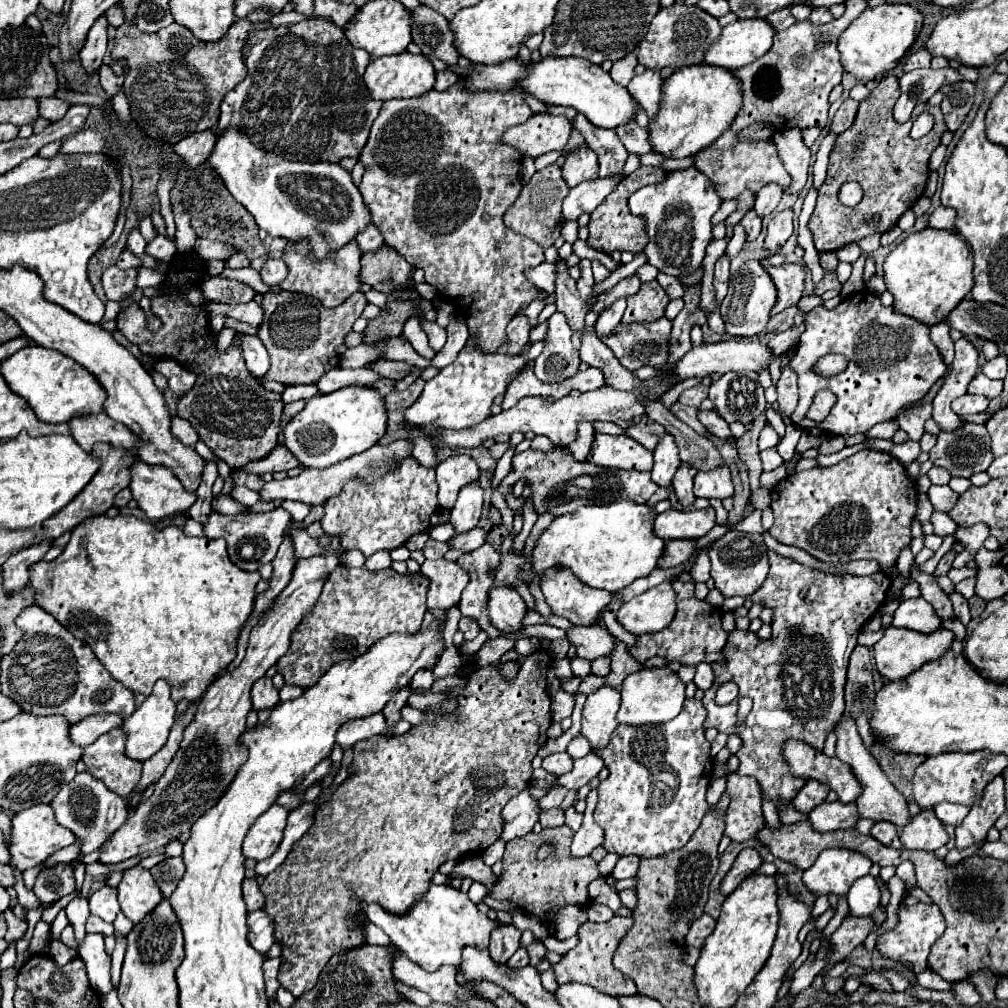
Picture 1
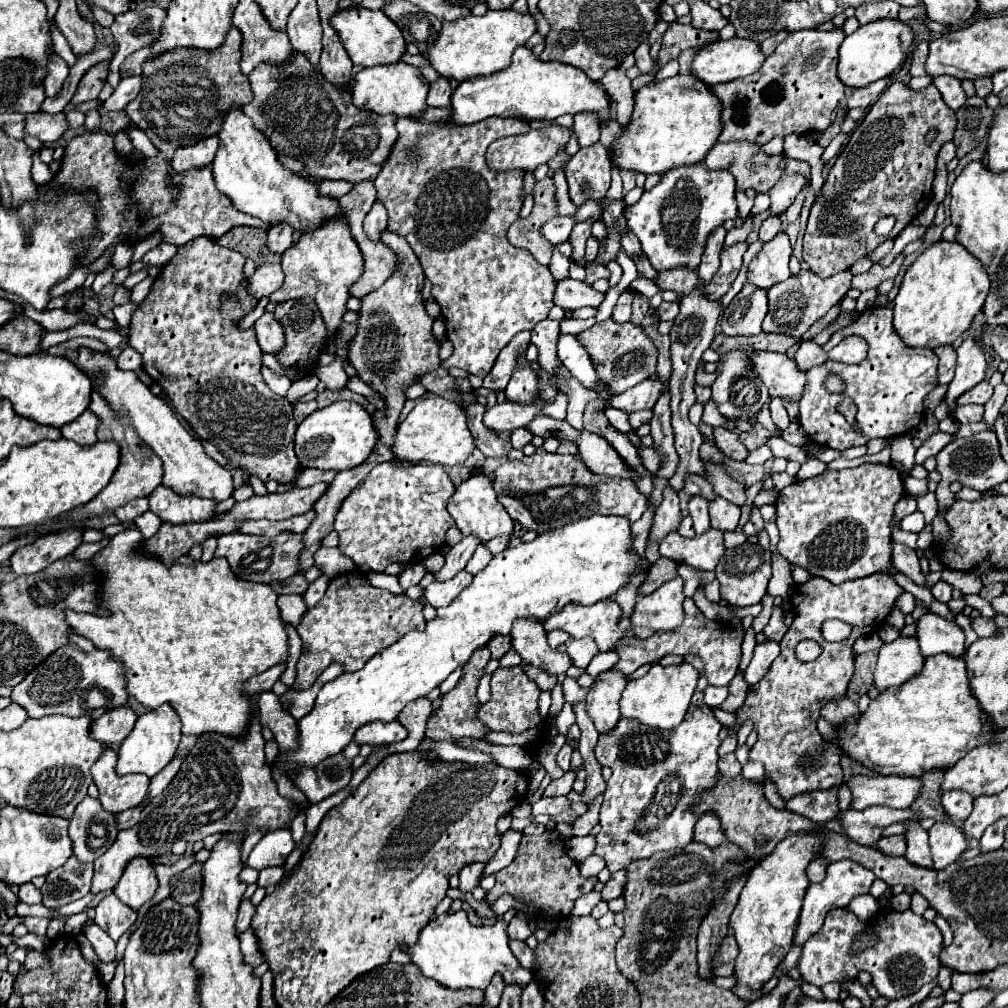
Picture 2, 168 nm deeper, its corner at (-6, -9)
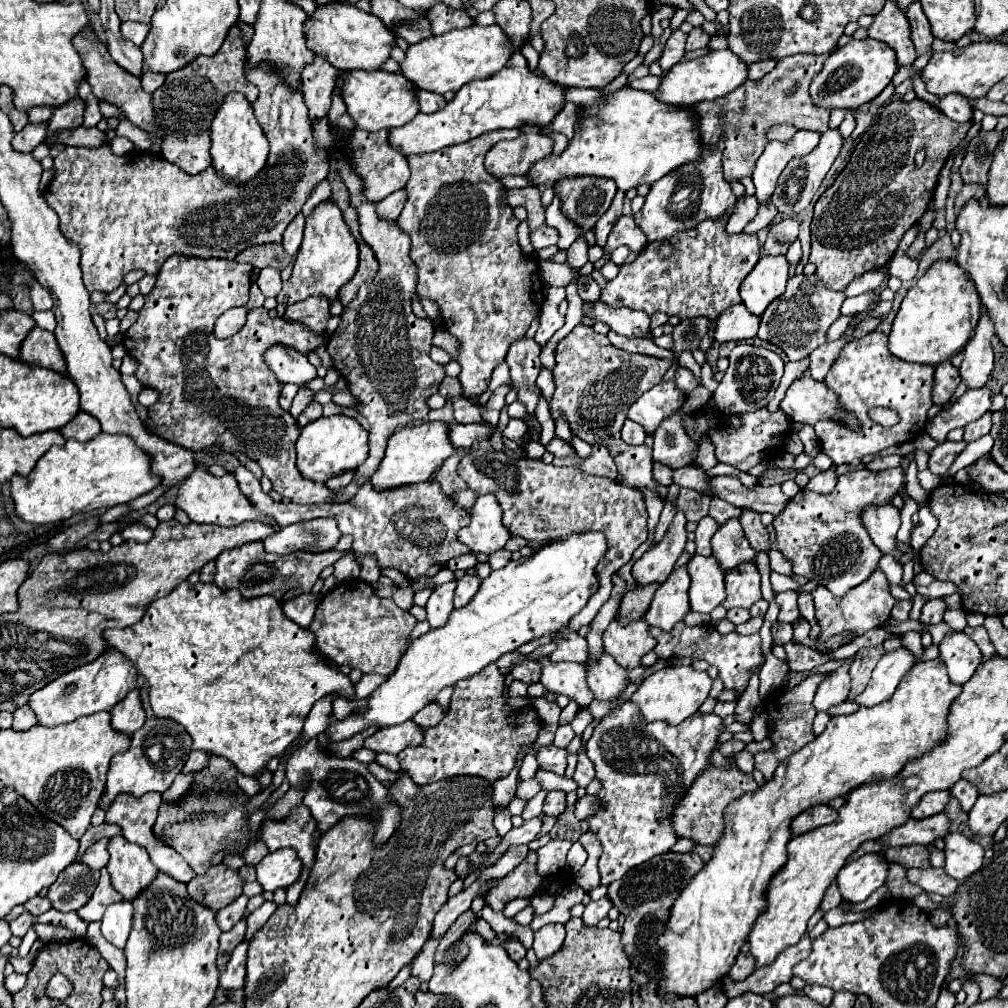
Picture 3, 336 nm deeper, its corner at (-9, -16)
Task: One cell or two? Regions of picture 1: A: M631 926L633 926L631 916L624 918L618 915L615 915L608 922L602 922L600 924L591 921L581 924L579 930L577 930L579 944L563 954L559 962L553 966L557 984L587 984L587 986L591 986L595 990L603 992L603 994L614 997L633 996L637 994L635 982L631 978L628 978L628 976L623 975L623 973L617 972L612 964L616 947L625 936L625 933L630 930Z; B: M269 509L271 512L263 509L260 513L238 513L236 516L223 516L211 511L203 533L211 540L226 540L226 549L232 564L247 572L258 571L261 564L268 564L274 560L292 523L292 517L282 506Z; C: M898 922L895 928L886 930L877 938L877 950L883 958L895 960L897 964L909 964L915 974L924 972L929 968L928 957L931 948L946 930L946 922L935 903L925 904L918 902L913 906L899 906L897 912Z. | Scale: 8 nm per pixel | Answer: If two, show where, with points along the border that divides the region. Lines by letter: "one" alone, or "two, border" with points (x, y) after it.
A: one
B: one
C: one

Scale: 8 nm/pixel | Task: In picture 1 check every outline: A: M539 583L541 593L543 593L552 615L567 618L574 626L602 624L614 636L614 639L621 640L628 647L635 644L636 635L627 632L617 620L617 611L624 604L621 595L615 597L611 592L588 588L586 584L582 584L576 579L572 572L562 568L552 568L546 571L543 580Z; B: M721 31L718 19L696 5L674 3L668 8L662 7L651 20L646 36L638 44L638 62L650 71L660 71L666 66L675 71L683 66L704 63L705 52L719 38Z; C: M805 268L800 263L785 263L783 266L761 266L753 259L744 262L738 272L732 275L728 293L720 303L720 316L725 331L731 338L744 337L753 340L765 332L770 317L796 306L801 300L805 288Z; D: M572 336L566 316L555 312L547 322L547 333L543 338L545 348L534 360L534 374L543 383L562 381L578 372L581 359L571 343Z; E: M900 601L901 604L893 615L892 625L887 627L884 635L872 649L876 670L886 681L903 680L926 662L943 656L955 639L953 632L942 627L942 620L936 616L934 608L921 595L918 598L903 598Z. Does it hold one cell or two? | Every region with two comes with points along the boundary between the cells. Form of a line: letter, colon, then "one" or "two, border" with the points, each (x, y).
A: two, border (615, 597), (601, 613), (601, 623)
B: one
C: two, border (765, 266), (765, 270), (776, 288), (776, 298), (769, 312), (770, 316)
D: one
E: two, border (891, 625), (915, 629), (923, 633), (930, 633), (941, 628)

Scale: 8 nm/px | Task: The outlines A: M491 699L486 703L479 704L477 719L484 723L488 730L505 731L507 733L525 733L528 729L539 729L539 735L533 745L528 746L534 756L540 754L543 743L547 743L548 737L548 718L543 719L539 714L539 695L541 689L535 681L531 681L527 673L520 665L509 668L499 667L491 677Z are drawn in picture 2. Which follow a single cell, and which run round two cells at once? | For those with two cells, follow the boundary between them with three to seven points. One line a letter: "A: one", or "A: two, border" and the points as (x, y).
A: one

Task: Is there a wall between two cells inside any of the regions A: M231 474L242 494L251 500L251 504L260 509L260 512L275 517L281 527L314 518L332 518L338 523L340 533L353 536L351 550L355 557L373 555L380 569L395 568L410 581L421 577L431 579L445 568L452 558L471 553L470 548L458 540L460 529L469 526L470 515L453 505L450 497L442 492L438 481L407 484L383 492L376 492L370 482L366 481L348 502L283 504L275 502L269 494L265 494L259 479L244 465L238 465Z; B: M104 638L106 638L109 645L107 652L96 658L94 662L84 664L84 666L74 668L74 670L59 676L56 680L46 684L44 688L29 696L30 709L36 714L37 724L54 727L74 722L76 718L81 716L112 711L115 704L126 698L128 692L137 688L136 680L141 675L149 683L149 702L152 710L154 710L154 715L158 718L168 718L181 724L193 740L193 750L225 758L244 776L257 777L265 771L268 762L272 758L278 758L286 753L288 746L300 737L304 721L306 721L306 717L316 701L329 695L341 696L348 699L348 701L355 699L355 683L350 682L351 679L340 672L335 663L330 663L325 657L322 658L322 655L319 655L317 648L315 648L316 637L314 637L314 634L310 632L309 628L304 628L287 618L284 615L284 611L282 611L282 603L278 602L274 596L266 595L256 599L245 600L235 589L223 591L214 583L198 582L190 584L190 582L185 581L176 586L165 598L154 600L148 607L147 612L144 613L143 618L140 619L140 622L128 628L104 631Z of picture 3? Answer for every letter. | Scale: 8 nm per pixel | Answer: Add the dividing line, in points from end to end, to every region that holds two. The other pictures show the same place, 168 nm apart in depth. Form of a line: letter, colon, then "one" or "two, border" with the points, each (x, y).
A: one
B: two, border (109, 647), (115, 647), (129, 658), (139, 674)

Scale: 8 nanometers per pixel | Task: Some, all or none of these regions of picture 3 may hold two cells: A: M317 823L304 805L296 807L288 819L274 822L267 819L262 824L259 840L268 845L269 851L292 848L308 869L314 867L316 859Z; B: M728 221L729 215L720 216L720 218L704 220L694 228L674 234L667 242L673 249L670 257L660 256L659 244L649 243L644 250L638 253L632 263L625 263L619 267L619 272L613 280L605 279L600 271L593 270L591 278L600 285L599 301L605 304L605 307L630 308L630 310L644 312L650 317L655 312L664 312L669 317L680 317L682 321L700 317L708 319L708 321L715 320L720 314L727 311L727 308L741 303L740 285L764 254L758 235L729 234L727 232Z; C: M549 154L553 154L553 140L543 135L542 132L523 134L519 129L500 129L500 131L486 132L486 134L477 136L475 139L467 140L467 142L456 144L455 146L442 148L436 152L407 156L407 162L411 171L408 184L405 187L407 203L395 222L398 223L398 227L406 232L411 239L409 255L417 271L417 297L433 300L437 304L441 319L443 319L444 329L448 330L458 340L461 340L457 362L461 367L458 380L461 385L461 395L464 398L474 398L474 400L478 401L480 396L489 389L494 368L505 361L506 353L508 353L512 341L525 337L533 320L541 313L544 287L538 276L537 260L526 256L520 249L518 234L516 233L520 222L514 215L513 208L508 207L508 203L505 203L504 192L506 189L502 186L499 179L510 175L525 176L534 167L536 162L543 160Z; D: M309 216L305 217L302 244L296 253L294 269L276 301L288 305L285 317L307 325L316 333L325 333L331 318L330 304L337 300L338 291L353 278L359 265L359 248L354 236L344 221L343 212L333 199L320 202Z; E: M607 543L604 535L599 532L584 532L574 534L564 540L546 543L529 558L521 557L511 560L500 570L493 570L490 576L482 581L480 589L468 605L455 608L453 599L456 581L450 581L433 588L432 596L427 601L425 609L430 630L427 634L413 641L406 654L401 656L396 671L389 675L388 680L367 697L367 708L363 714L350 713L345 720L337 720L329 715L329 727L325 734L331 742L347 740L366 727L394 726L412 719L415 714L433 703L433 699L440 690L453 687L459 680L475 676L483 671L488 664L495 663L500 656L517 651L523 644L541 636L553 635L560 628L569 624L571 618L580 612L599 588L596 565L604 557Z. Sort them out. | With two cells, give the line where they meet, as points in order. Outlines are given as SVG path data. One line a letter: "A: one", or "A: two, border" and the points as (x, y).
A: one
B: one
C: two, border (521, 133), (511, 139), (500, 140), (484, 156), (485, 168), (499, 178)
D: two, border (331, 302), (323, 294), (317, 294), (309, 295), (288, 305)
E: two, border (455, 608), (442, 626), (431, 629)

